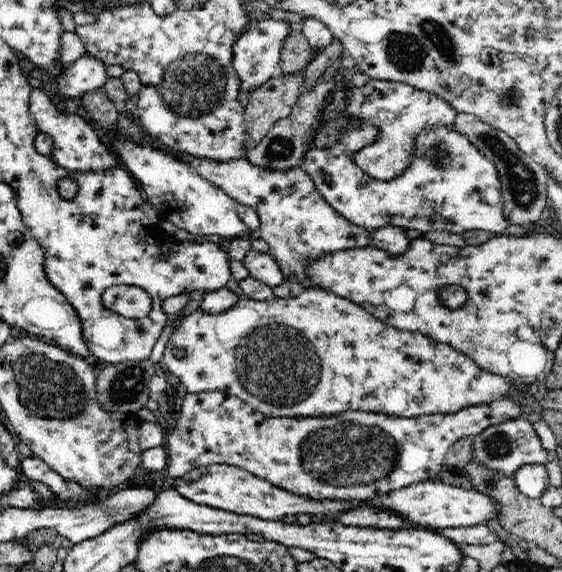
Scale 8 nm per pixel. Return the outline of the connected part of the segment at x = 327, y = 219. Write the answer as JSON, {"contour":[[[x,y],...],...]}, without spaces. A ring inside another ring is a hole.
{"contour":[[[169,152],[199,176],[221,188],[237,203],[257,211],[260,217],[258,228],[260,239],[269,244],[268,254],[280,264],[285,283],[289,277],[293,279],[294,275],[304,288],[314,287],[313,282],[305,275],[305,263],[313,259],[321,259],[329,252],[359,247],[379,247],[391,252],[392,255],[401,255],[412,242],[407,237],[405,228],[389,225],[369,231],[354,226],[325,201],[313,185],[309,174],[300,167],[287,169],[287,171],[274,171],[253,165],[245,158],[221,162],[187,155],[184,152]]]}

